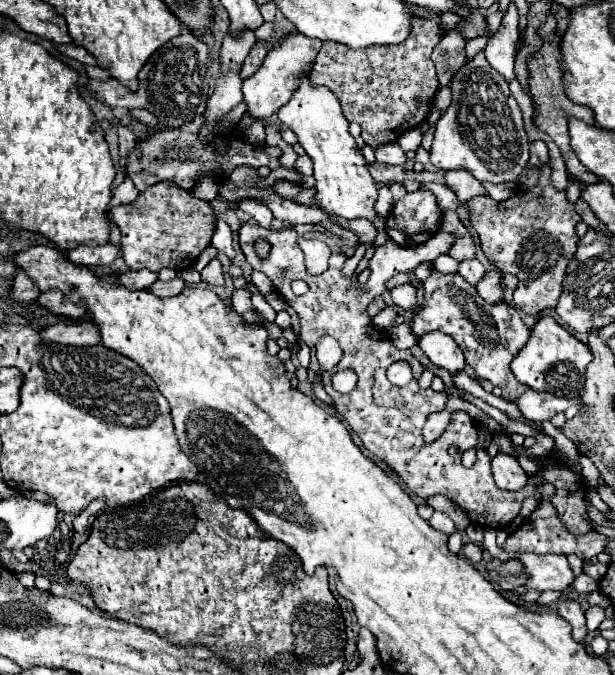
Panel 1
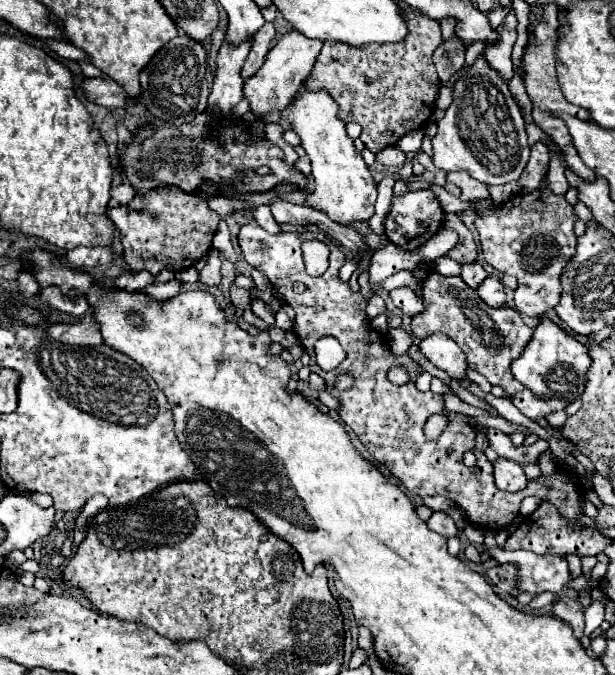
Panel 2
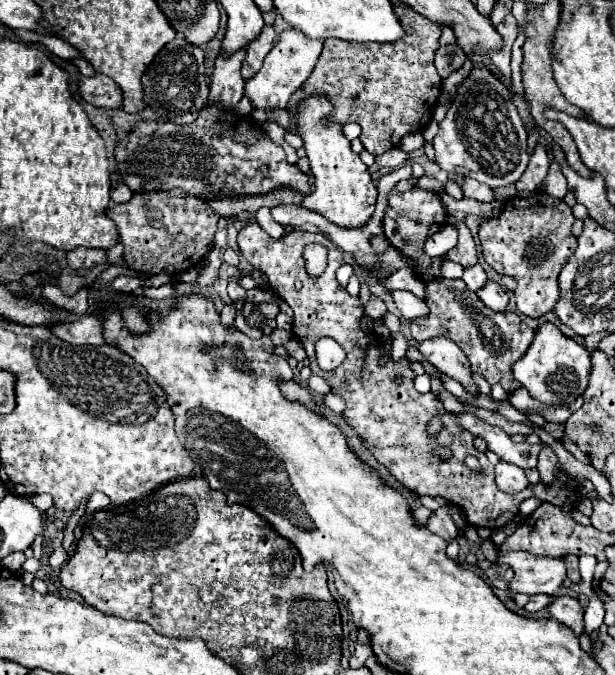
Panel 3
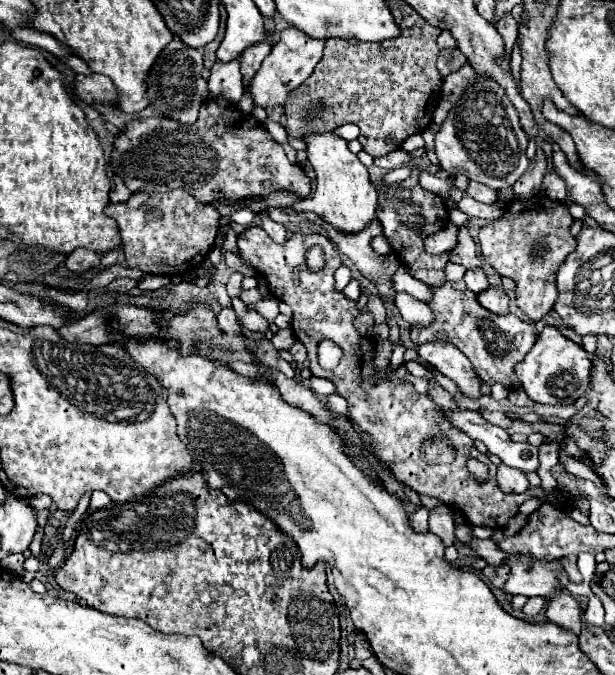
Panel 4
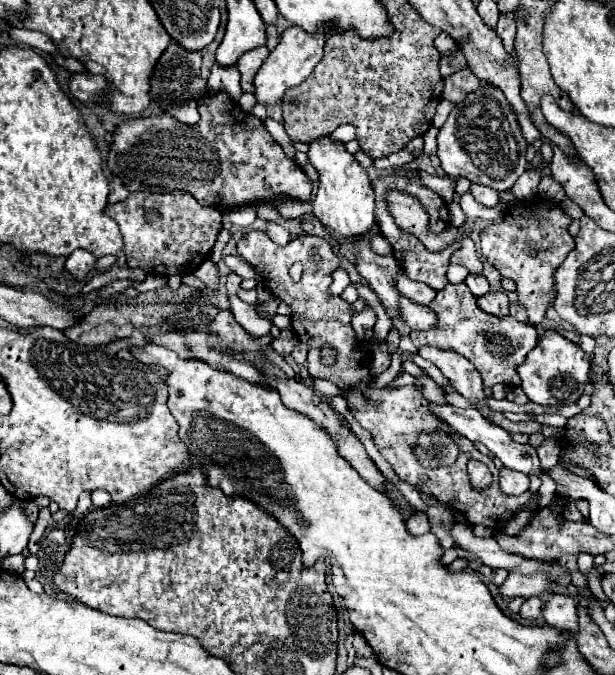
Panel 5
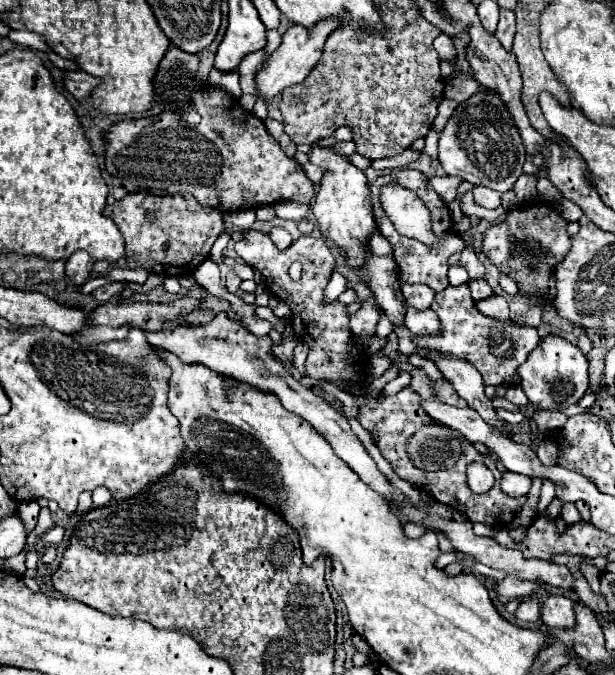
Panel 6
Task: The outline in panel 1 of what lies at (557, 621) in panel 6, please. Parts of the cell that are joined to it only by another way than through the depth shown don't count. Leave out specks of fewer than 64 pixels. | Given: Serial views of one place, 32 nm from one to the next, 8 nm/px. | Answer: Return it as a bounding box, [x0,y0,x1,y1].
[556,598,586,642]

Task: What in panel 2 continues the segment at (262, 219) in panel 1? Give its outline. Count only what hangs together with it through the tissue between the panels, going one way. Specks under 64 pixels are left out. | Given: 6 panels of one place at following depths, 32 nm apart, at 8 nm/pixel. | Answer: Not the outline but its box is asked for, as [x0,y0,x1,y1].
[252,206,282,234]

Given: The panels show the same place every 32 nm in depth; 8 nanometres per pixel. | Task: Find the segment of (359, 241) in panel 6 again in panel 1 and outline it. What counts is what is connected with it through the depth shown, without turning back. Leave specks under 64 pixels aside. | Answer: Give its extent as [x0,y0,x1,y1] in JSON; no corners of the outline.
[278,76,378,221]

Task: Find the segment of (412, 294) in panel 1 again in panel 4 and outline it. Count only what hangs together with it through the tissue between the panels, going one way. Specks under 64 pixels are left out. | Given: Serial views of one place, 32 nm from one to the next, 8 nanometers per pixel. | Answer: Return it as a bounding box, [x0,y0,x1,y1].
[396,292,432,326]

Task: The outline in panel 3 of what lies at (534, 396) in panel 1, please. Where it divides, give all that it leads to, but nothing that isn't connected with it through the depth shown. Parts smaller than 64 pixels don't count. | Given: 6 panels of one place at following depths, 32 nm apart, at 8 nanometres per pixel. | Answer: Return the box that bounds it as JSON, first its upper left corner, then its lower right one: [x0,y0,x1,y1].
[508,388,544,414]

